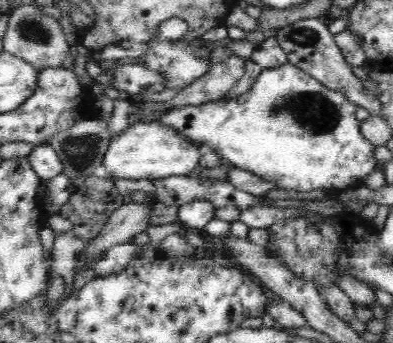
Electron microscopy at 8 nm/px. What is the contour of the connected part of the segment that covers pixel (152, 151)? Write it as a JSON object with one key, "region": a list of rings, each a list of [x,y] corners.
{"region":[[[139,122],[112,137],[103,156],[102,165],[113,178],[158,179],[187,175],[199,165],[205,144],[190,139],[183,130],[172,125]]]}

